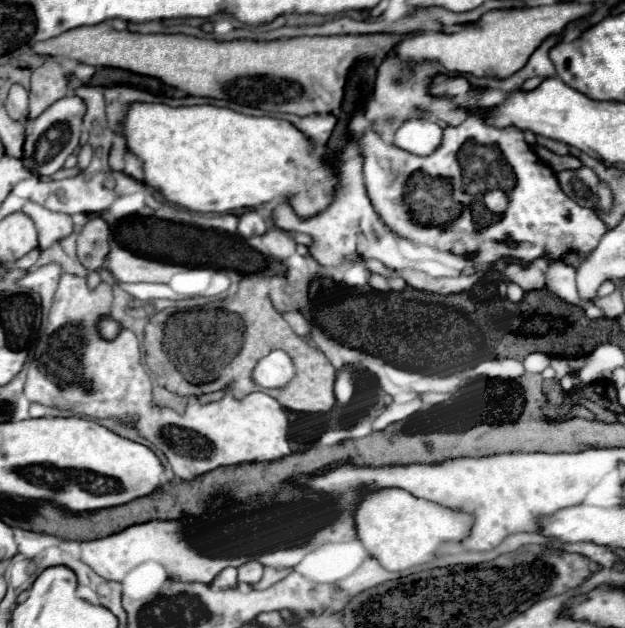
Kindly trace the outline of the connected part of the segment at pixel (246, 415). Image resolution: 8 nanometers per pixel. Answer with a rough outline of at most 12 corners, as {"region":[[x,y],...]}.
{"region":[[63,274],[31,402],[135,420],[193,480],[291,454],[265,392],[159,410],[139,340],[103,340],[113,290]]}

